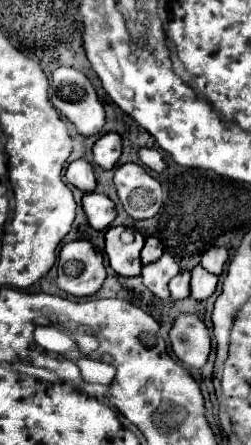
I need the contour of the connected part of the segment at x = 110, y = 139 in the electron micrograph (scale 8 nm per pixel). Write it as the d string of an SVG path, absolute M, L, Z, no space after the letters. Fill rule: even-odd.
M105 133L93 145L93 159L101 169L113 169L121 157L121 135Z

